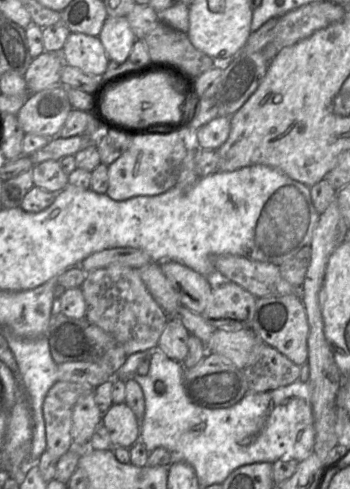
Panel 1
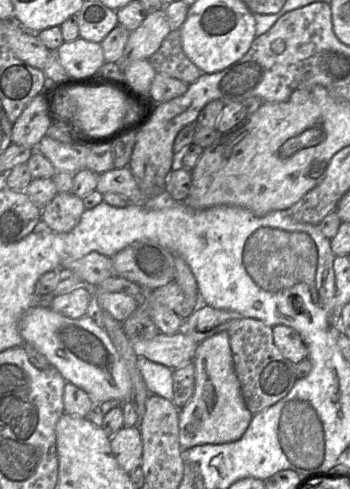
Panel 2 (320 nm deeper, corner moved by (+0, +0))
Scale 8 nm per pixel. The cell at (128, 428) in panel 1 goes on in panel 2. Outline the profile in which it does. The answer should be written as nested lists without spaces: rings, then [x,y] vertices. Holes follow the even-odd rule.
[[[137,426],[122,427],[110,438],[110,445],[119,466],[126,473],[140,467],[143,443]]]

